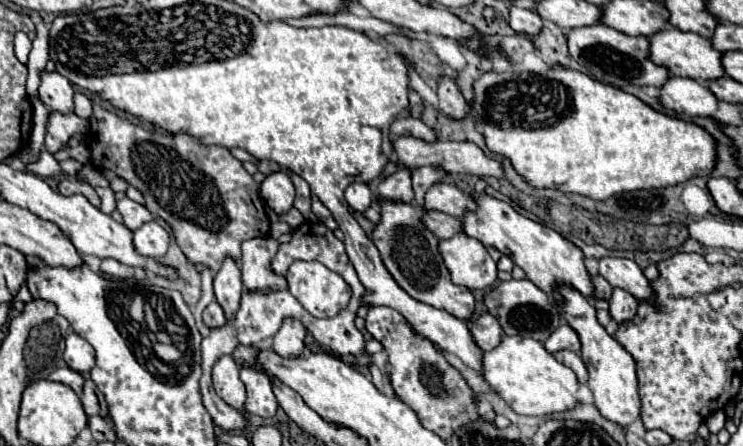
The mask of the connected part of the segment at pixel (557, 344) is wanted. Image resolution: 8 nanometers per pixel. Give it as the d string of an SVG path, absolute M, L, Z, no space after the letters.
M561 324L547 340L545 340L545 350L549 354L555 354L559 350L571 350L571 352L579 352L581 348L581 342L579 342L579 336L575 330L571 330L571 326L567 324Z

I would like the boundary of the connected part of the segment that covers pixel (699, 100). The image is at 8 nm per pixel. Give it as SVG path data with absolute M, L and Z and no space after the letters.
M671 76L659 88L659 102L663 108L687 116L713 116L717 110L715 96L703 82L691 82L691 78Z

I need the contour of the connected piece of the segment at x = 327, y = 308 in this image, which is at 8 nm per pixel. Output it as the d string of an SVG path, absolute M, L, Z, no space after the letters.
M295 260L287 272L287 282L289 292L317 318L335 316L351 298L351 290L343 278L315 260Z

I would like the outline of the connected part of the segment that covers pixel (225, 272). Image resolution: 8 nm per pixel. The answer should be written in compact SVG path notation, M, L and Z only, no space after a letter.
M227 258L223 262L221 270L215 274L213 286L215 286L215 298L217 298L219 306L223 308L227 320L231 320L235 316L235 312L239 310L239 300L243 294L241 270L235 260Z

